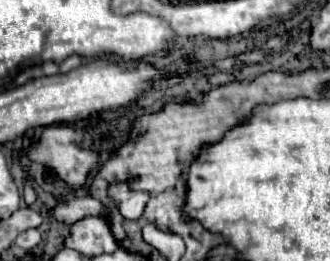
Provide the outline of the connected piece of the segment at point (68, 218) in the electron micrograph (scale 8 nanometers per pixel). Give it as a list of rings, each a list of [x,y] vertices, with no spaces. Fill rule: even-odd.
[[[89,195],[75,197],[75,199],[69,199],[69,201],[59,201],[55,205],[55,209],[51,211],[51,215],[63,225],[73,225],[83,217],[101,215],[101,213],[103,213],[103,205]]]

